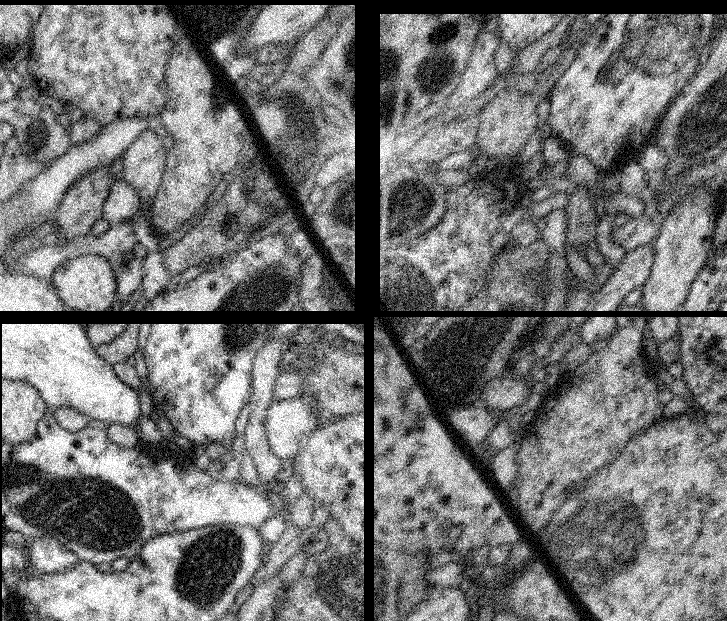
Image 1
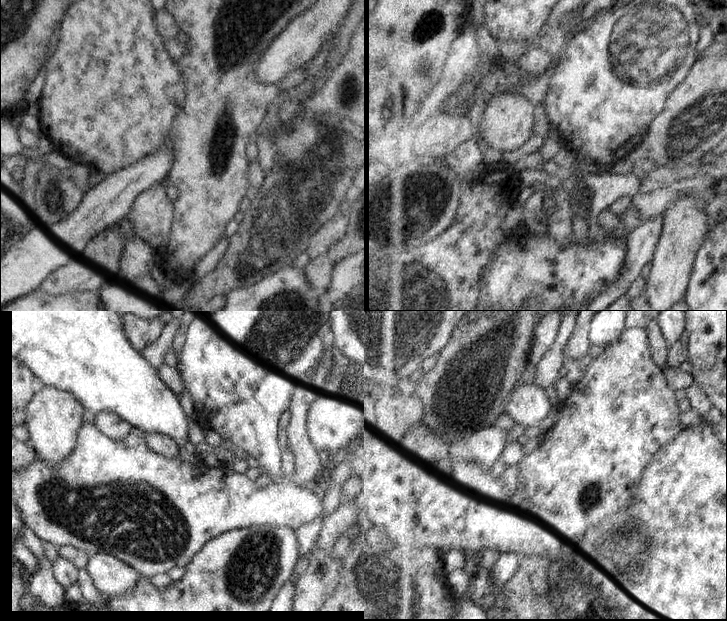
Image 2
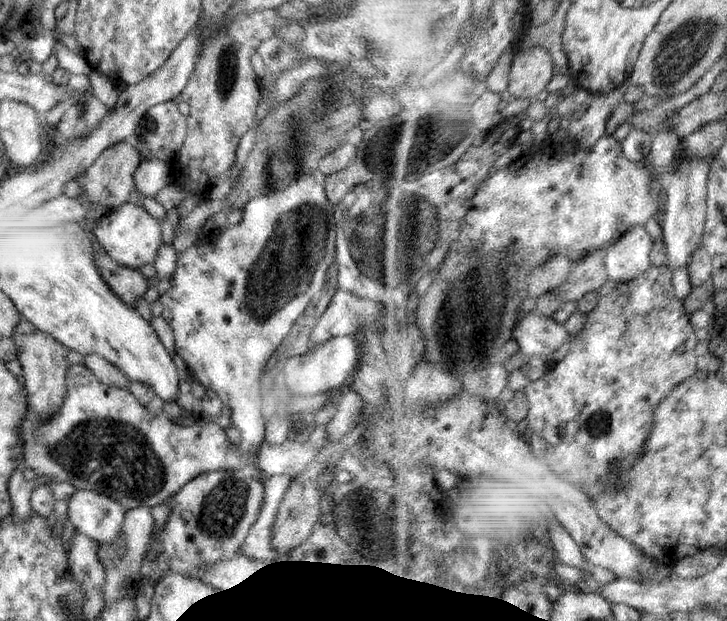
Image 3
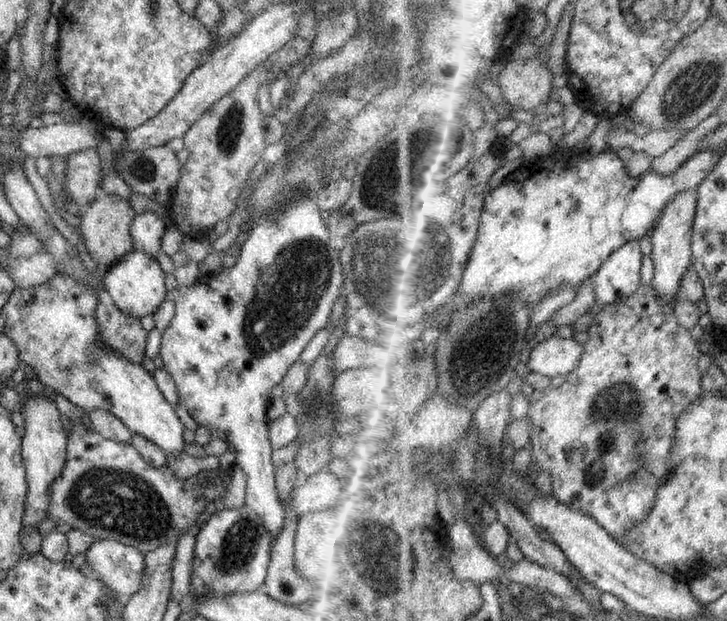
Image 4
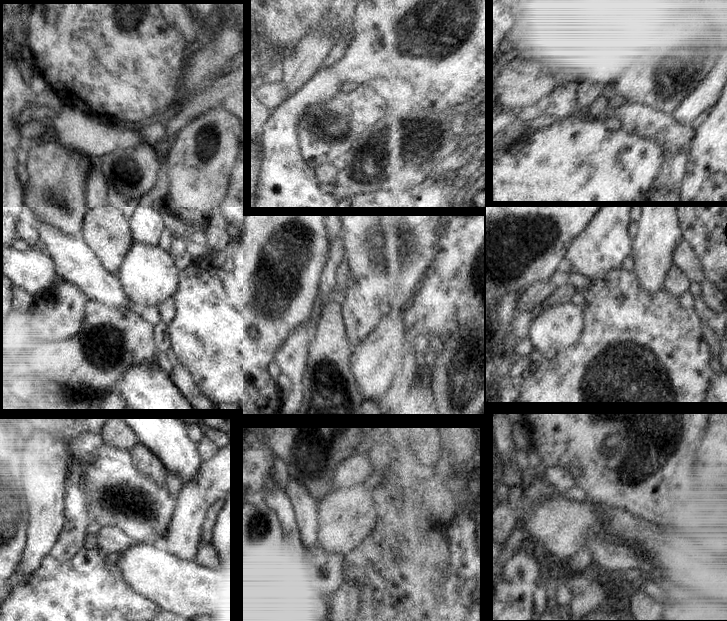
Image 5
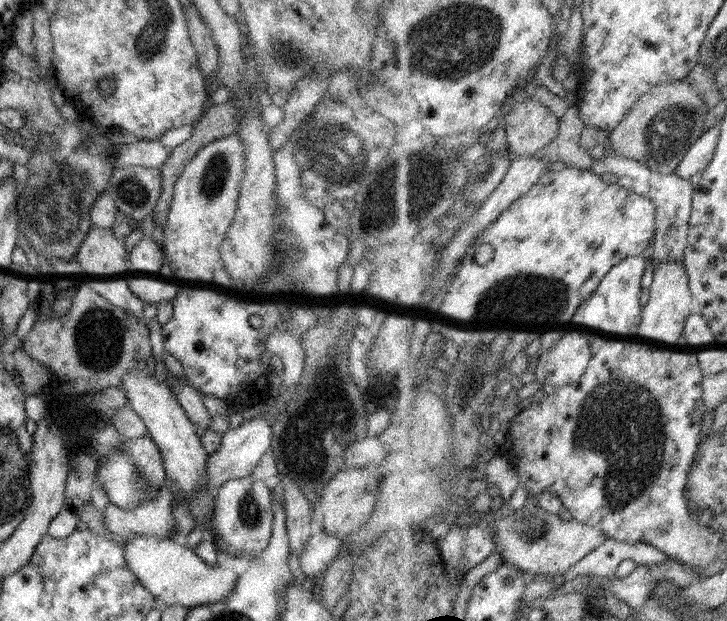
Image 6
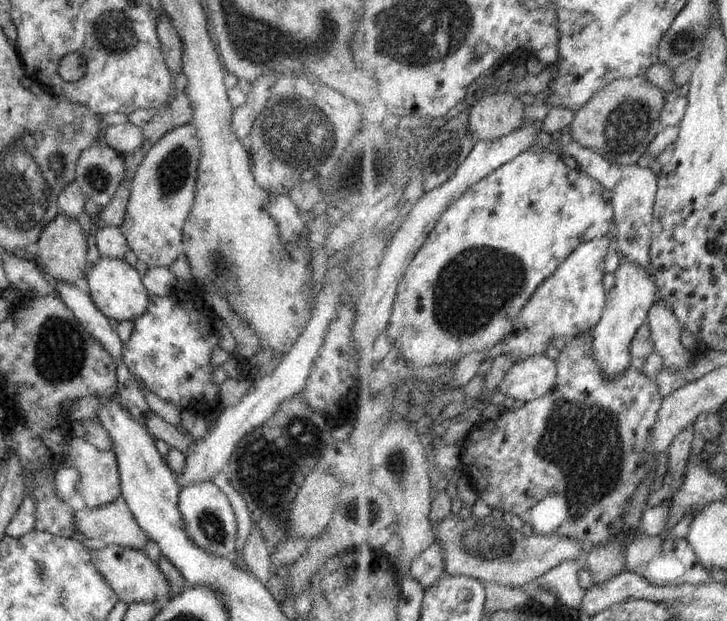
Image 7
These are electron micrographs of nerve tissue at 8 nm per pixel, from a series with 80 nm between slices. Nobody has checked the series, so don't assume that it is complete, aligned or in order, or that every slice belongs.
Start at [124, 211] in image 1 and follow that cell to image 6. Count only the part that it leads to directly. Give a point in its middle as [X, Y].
[146, 257]

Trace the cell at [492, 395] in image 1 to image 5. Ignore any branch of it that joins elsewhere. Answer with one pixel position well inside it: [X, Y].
[557, 328]

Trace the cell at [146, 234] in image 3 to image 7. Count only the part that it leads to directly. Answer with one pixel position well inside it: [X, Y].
[115, 288]

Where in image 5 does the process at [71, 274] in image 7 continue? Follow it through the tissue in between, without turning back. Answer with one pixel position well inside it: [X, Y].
[105, 231]

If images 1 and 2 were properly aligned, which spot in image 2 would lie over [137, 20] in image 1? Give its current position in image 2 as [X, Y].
[134, 72]

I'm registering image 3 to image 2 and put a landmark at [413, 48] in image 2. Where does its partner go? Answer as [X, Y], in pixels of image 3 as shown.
[441, 5]

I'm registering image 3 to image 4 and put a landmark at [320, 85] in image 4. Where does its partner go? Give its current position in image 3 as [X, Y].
[317, 53]

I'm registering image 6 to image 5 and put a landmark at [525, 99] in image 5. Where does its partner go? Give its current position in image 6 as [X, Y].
[530, 140]

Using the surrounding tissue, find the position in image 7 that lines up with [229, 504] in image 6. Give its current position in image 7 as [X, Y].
[188, 512]

